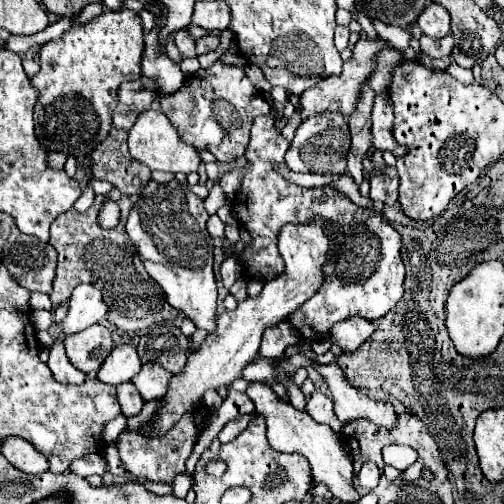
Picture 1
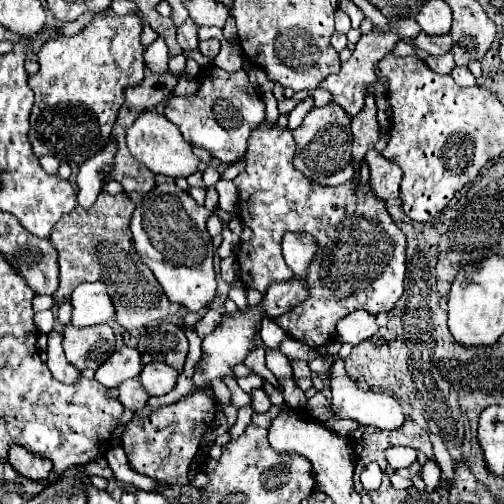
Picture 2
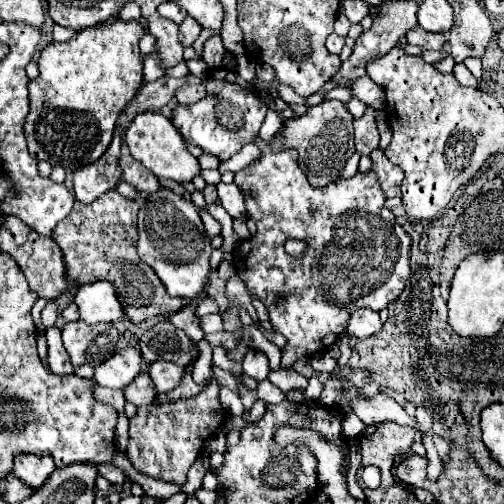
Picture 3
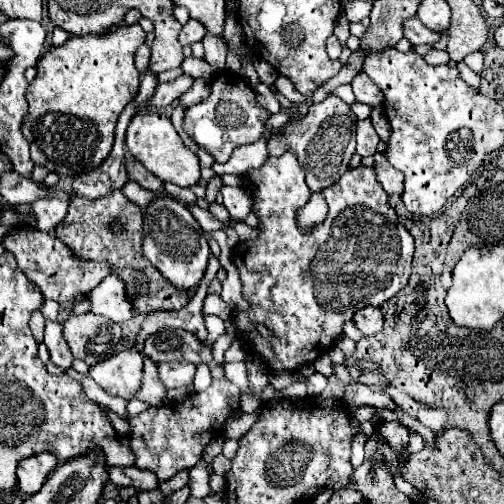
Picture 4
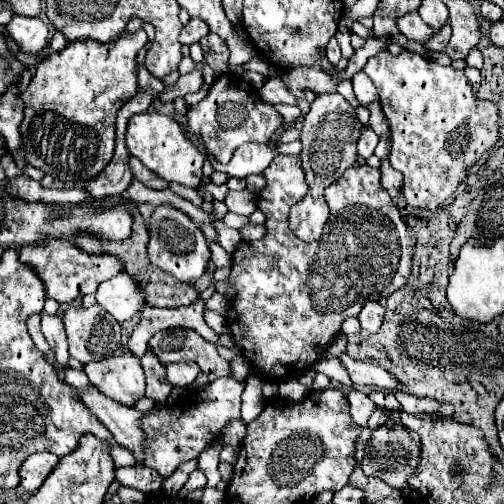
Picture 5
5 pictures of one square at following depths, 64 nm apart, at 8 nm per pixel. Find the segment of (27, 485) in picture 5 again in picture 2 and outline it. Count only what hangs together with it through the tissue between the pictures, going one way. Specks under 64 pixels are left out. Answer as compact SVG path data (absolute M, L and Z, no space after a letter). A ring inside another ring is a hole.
M12 444L8 450L8 462L12 464L12 468L32 480L42 480L44 476L52 474L52 462L32 454L30 450L26 450L20 444Z

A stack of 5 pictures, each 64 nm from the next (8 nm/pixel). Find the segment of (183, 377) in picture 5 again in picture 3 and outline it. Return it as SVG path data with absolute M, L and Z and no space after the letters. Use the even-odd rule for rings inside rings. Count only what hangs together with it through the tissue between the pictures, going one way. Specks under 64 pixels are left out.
M158 360L158 362L152 362L148 366L148 376L150 376L156 392L174 390L178 386L182 374L184 374L182 366L176 366L176 364L166 362L166 360Z

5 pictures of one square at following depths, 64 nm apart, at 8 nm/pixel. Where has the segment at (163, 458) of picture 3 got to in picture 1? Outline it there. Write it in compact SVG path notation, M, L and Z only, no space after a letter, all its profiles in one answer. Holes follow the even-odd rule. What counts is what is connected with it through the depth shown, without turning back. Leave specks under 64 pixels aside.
M188 412L188 416L180 418L180 424L168 432L168 436L162 436L160 440L148 440L148 436L140 436L140 428L136 430L124 430L118 436L116 448L122 460L122 466L128 474L136 478L146 478L152 482L166 482L172 484L174 476L184 472L184 462L192 454L192 446L196 440L196 424L194 424L194 414Z

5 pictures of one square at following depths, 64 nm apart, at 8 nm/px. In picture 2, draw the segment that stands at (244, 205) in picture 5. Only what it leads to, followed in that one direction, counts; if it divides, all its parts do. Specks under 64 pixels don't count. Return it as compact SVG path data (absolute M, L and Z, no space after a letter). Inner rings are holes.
M220 180L216 184L216 190L220 194L220 208L228 210L228 212L236 212L236 204L238 204L238 192L232 180Z

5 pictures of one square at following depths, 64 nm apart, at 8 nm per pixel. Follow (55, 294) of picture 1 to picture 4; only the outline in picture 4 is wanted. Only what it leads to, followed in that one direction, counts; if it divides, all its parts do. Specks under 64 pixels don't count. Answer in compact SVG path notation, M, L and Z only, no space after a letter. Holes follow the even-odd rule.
M120 190L110 192L108 196L96 200L84 200L74 196L68 208L68 216L64 222L56 226L56 238L64 240L70 252L76 258L88 262L106 262L114 270L114 274L124 276L126 282L126 298L132 302L136 314L150 314L160 310L180 310L188 304L186 292L176 292L168 280L160 276L160 272L144 260L140 252L142 244L142 212L130 202ZM120 224L120 232L114 226Z

